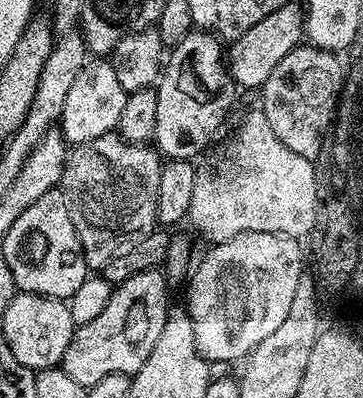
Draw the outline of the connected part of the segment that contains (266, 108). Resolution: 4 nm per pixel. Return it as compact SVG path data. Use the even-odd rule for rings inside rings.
M310 45L294 47L288 55L281 57L277 69L269 73L261 88L261 110L277 141L281 141L285 149L293 149L293 153L310 160L318 155L323 137L331 128L336 107L335 90L344 72L335 67L334 54L324 53L319 47ZM291 132L297 139L291 139Z

